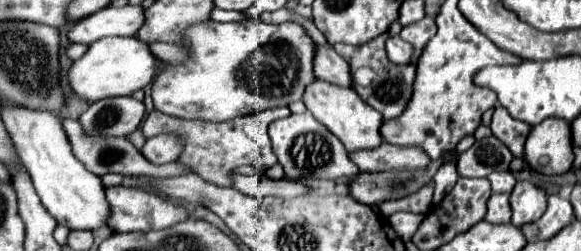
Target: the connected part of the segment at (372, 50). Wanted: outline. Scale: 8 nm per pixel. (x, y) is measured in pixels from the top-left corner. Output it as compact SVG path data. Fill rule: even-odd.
M383 33L381 37L375 37L373 41L365 45L345 45L339 43L333 49L351 65L353 75L353 89L359 93L359 97L369 103L373 109L377 109L385 121L397 119L405 109L413 93L413 81L415 81L415 63L409 65L395 65L387 59L385 53L385 41L389 39L389 33Z

